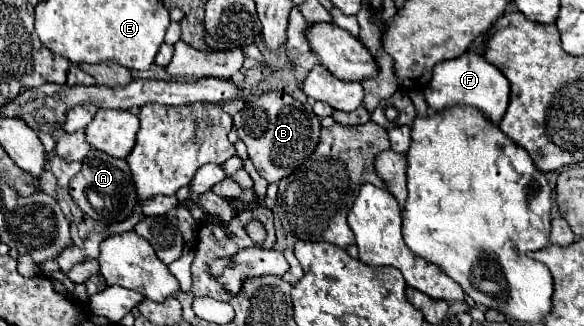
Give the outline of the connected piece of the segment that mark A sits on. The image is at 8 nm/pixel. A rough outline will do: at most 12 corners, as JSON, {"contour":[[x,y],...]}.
{"contour":[[94,148],[70,196],[114,224],[138,204],[128,162]]}

